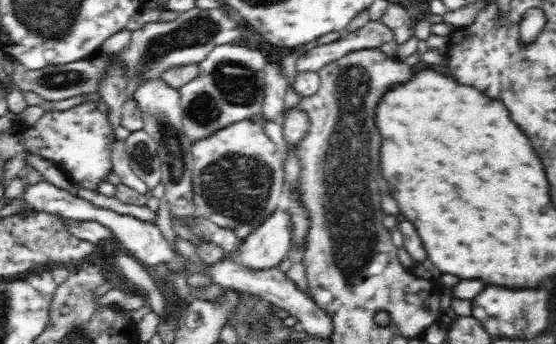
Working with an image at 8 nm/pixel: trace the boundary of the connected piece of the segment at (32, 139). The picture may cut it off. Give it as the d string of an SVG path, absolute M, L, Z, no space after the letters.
M84 102L68 110L46 112L32 127L21 128L20 134L20 143L30 154L51 160L79 188L94 192L98 192L98 183L102 183L104 179L107 181L108 175L114 171L111 147L115 140L114 127L109 122L107 113L102 112L96 105L94 102Z

